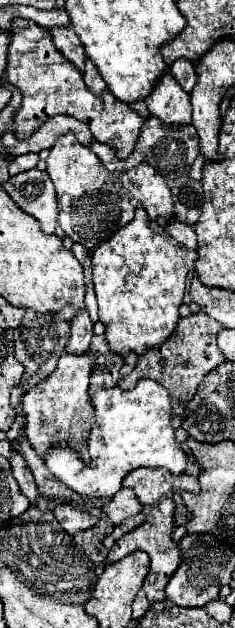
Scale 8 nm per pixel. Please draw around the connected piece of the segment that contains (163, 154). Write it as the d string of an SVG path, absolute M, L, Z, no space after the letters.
M150 116L144 126L142 126L142 132L136 140L136 146L134 146L134 152L120 160L116 154L114 154L114 148L102 144L102 142L92 142L92 152L100 158L100 162L108 168L108 170L130 170L132 166L136 166L138 162L146 160L150 166L154 166L160 174L164 174L164 178L178 178L182 174L188 174L190 168L192 168L192 162L194 158L198 156L200 152L200 146L198 146L198 134L192 126L182 126L182 128L174 128L170 130L170 126L162 126L162 122L158 122L158 118Z

